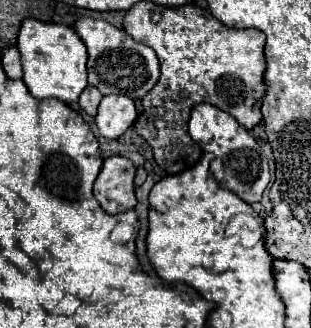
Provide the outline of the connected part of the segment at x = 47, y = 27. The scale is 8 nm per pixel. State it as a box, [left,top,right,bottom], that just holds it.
[18,20,86,104]

